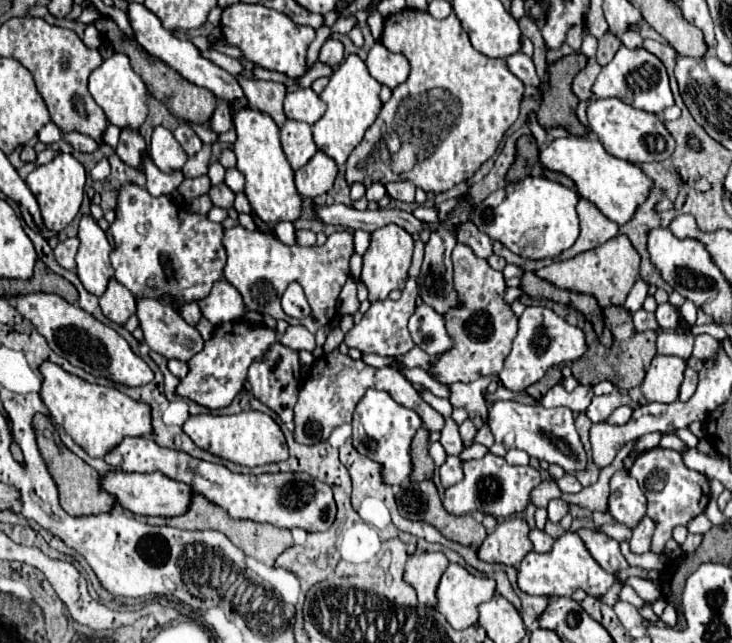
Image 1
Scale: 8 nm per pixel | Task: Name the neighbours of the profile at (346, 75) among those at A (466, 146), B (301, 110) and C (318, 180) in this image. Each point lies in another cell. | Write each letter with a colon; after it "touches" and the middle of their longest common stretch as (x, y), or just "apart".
A: touches (363, 136)
B: touches (324, 111)
C: touches (331, 157)

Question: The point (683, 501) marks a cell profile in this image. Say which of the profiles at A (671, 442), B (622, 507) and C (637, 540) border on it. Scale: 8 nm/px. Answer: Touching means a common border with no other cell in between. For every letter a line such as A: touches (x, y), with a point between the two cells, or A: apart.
A: touches (670, 449)
B: touches (640, 488)
C: touches (653, 530)

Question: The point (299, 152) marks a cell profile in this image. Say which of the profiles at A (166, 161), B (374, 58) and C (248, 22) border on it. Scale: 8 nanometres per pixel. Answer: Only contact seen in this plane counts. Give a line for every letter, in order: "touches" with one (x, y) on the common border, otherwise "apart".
A: apart
B: apart
C: apart

